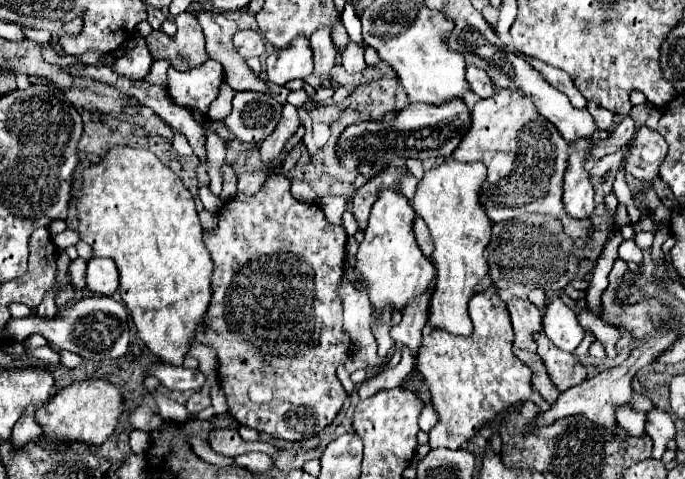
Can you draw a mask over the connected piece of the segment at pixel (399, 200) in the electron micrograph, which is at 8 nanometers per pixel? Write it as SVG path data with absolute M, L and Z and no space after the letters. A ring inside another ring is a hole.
M381 190L377 202L371 208L369 226L365 230L365 240L357 250L355 270L363 274L363 284L355 284L357 290L365 290L375 314L381 314L385 308L399 310L407 306L411 298L425 294L429 282L435 278L433 264L423 256L413 236L415 210L409 200L397 190Z

